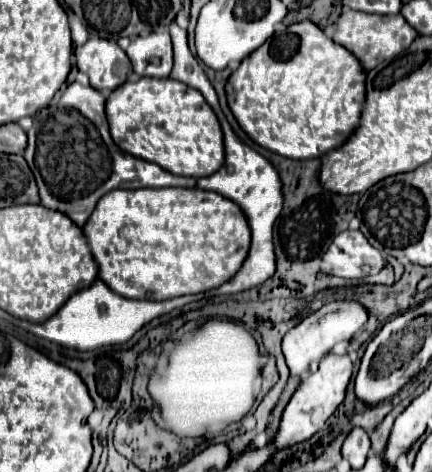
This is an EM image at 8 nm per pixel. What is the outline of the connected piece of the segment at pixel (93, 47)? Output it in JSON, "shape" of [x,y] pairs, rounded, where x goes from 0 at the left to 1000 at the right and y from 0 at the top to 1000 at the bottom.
{"shape":[[[215,76],[174,102],[174,127],[183,153],[201,157],[211,182],[229,195],[271,186],[303,157],[299,123],[266,85]]]}

